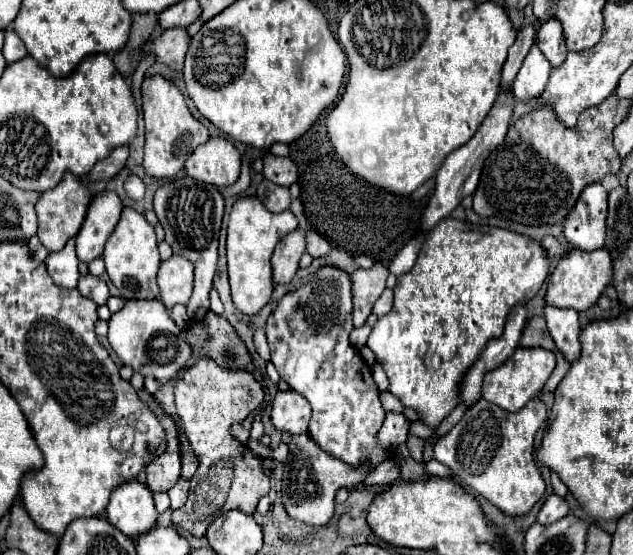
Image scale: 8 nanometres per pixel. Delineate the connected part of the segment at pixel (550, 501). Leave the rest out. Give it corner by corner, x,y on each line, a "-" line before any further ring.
549,495
549,497
545,499
539,515
537,515
537,521
539,521
541,525
551,525
551,523
563,519
567,513
569,513
567,501
561,499
561,497
557,497
557,495

